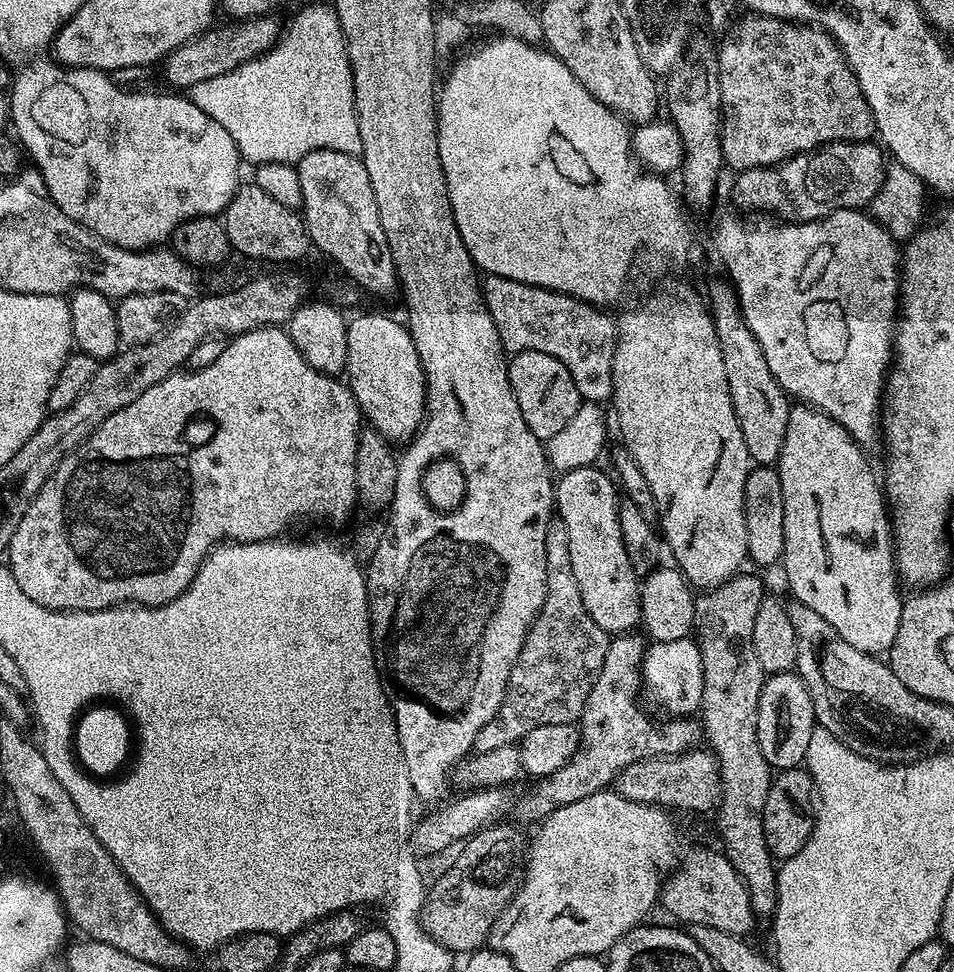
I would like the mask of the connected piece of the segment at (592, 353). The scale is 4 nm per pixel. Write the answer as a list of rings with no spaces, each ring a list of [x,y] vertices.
[[[485,275],[482,280],[484,301],[490,310],[490,318],[494,318],[494,326],[498,326],[500,341],[505,353],[515,354],[526,350],[538,350],[542,354],[550,354],[570,370],[570,378],[574,378],[574,386],[578,386],[581,397],[585,401],[608,402],[612,399],[612,362],[616,345],[616,320],[608,317],[607,311],[587,300],[575,300],[564,292],[551,292],[548,288],[539,288],[533,284],[514,282],[510,278]]]

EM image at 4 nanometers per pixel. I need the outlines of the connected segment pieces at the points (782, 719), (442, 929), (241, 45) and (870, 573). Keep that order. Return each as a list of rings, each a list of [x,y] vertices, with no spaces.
[[[774,672],[765,679],[762,694],[758,698],[758,746],[762,750],[762,758],[773,769],[799,768],[806,758],[806,746],[810,746],[810,734],[818,727],[814,706],[804,681],[791,672]]]
[[[499,824],[485,826],[471,837],[459,849],[459,851],[461,850],[460,857],[437,878],[433,888],[431,885],[427,889],[424,906],[420,910],[420,925],[430,938],[434,938],[434,942],[446,946],[454,954],[476,952],[488,944],[488,935],[494,922],[500,917],[502,910],[512,901],[521,880],[524,879],[526,840],[520,837],[518,829],[507,828],[506,825]]]
[[[275,15],[245,16],[233,19],[232,24],[213,26],[200,33],[194,39],[178,46],[166,57],[168,78],[176,86],[187,90],[198,82],[206,82],[206,78],[218,78],[218,74],[226,74],[248,60],[265,56],[282,35],[282,24],[275,20]]]
[[[803,402],[789,407],[786,436],[782,438],[782,450],[778,461],[778,471],[782,482],[782,526],[784,527],[782,569],[784,568],[784,576],[788,579],[788,588],[792,591],[791,599],[810,606],[810,610],[814,610],[814,614],[822,614],[822,618],[826,618],[826,622],[830,622],[830,626],[834,626],[834,630],[838,630],[838,634],[842,634],[842,638],[846,638],[846,642],[850,642],[850,646],[863,652],[884,654],[891,648],[894,638],[898,634],[898,622],[902,618],[902,595],[900,596],[899,590],[896,589],[898,573],[894,559],[894,541],[890,535],[890,513],[886,505],[884,490],[878,483],[877,473],[876,476],[872,473],[871,466],[864,461],[864,456],[856,444],[859,443],[851,434],[825,412]]]

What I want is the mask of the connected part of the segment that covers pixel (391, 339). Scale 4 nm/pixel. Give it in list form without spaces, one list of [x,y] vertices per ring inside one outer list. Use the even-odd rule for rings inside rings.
[[[364,312],[348,320],[346,383],[352,389],[363,419],[389,441],[416,435],[426,415],[424,371],[407,327],[392,316]]]

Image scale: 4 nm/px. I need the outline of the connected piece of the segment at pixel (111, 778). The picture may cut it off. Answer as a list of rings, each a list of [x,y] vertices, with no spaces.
[[[99,692],[97,700],[83,700],[82,711],[76,721],[68,727],[68,744],[77,764],[88,776],[94,776],[105,784],[124,784],[132,772],[136,772],[136,764],[140,764],[140,751],[144,748],[144,736],[136,729],[140,720],[135,720],[136,712],[132,712],[132,704],[128,698],[112,696],[112,692]]]

